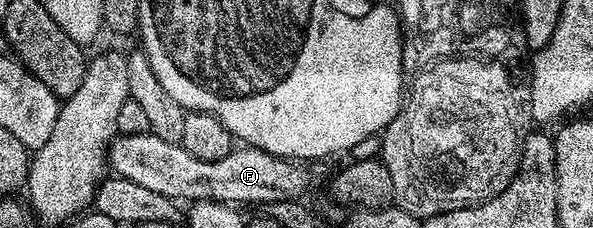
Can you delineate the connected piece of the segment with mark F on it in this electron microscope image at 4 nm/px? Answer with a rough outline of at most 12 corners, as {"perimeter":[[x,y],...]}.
{"perimeter":[[150,131],[116,135],[114,175],[186,202],[302,197],[306,167],[239,146],[205,162]]}

